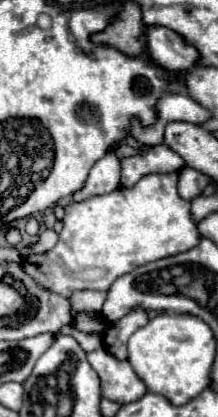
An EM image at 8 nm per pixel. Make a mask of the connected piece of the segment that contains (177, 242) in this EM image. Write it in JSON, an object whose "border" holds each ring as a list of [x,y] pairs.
{"border":[[[178,172],[148,174],[132,188],[66,206],[60,240],[50,252],[28,256],[24,270],[46,290],[68,298],[74,290],[108,290],[116,278],[142,264],[194,248],[202,234],[192,220],[190,200],[180,198],[176,184]]]}

